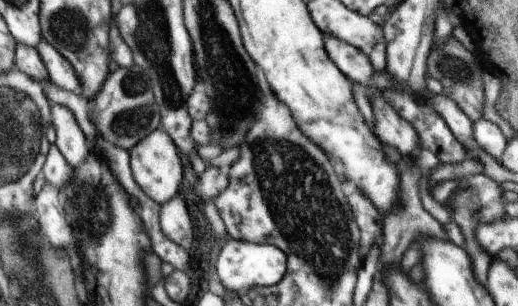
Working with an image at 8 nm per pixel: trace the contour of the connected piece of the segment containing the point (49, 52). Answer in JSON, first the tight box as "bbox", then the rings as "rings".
{"bbox":[36,42,83,95],"rings":[[[40,42],[36,48],[41,56],[41,61],[47,68],[50,82],[53,82],[59,88],[73,92],[77,95],[83,95],[83,86],[79,75],[74,67],[62,56],[61,52],[55,50],[50,43]]]}

